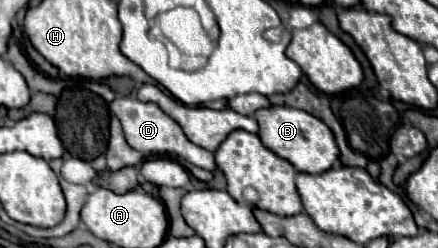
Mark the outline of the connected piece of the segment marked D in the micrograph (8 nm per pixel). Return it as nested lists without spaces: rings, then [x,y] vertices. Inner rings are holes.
[[[117,97],[111,105],[111,111],[119,117],[121,125],[123,125],[123,131],[125,131],[125,139],[127,143],[137,149],[137,151],[143,151],[143,153],[171,153],[171,155],[177,155],[201,169],[207,169],[207,171],[215,171],[217,165],[215,165],[215,155],[203,147],[197,147],[193,145],[185,133],[181,131],[181,127],[167,115],[159,109],[159,105],[155,103],[143,103],[139,99],[131,99],[131,97]]]

